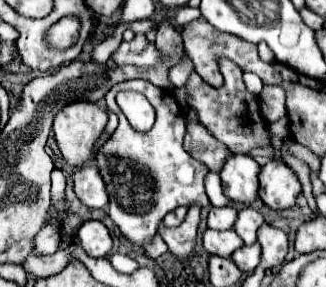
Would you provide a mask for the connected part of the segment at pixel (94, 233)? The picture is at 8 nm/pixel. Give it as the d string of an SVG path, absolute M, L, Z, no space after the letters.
M87 220L77 232L81 248L87 252L91 258L103 258L109 254L113 248L113 238L107 230L107 226L99 220Z

